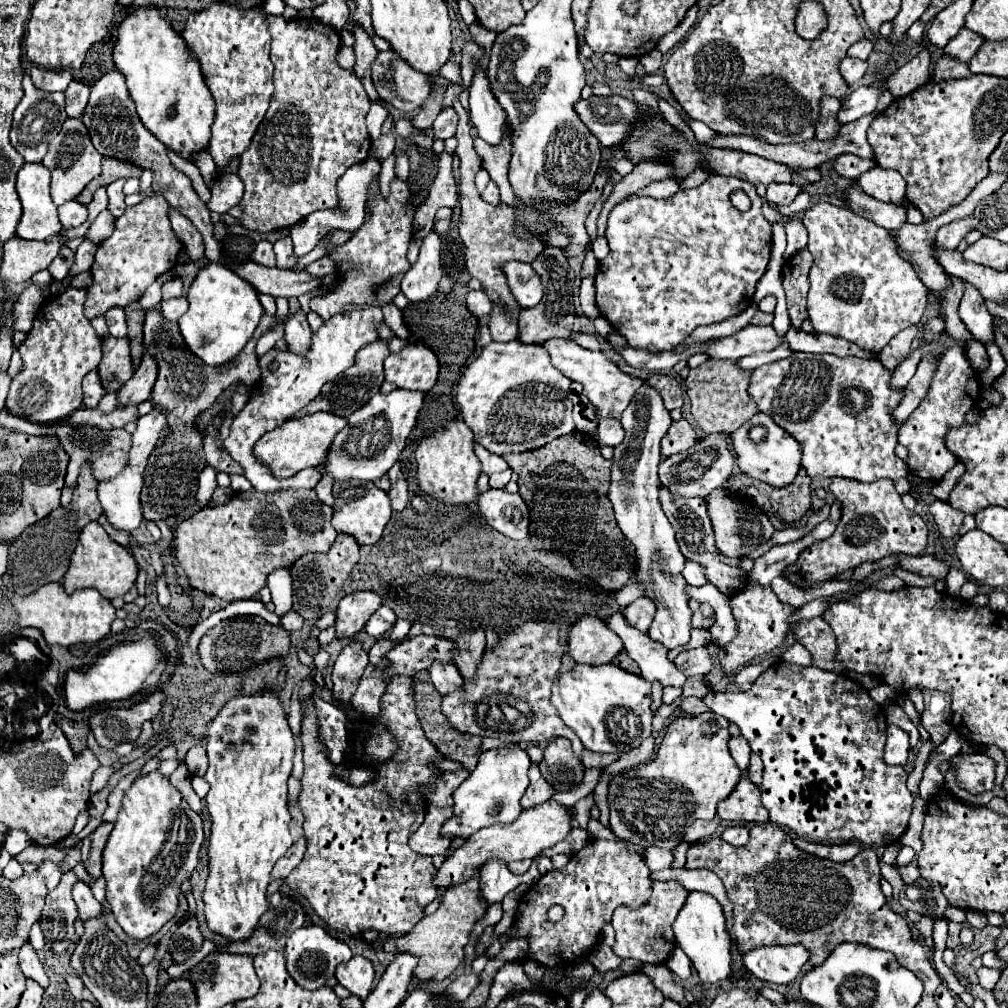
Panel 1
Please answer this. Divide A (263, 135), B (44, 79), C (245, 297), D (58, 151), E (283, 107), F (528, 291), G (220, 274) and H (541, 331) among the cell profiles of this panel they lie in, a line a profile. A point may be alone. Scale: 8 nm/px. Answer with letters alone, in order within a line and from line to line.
A E
B
C G
D
F
H

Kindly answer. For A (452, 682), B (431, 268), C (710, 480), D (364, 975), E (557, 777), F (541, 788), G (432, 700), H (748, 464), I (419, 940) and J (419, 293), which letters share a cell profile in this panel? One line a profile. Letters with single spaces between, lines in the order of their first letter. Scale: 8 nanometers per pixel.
A
B J
C
D
E
F
G
H
I

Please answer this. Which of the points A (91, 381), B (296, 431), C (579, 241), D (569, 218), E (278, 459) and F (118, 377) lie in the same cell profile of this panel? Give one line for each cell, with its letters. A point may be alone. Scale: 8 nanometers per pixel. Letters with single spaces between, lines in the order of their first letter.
A
B E
C D
F

